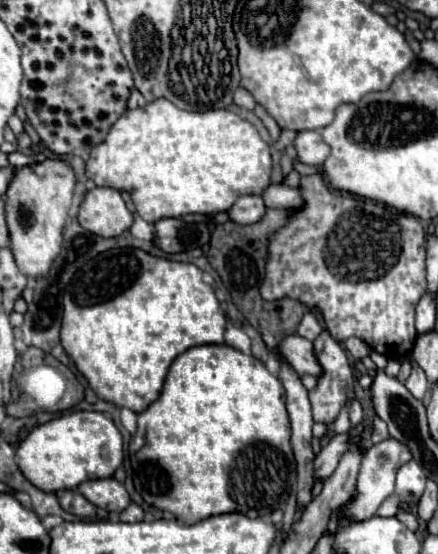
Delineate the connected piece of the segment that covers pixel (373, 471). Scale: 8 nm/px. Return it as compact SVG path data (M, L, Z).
M387 439L381 441L377 445L371 445L361 461L361 469L359 469L359 477L357 477L357 495L353 495L349 499L349 503L343 507L343 517L351 519L351 521L365 521L371 519L379 505L393 493L395 489L395 475L399 471L401 465L405 465L411 459L411 451L407 445L395 441L395 439Z

